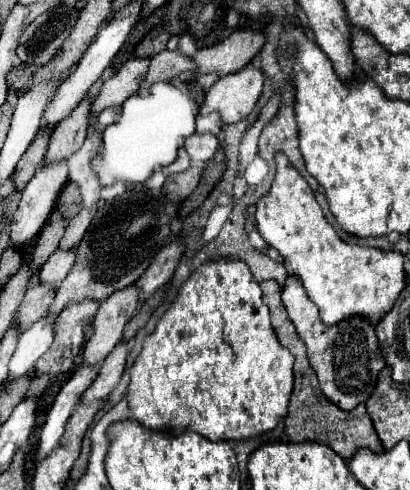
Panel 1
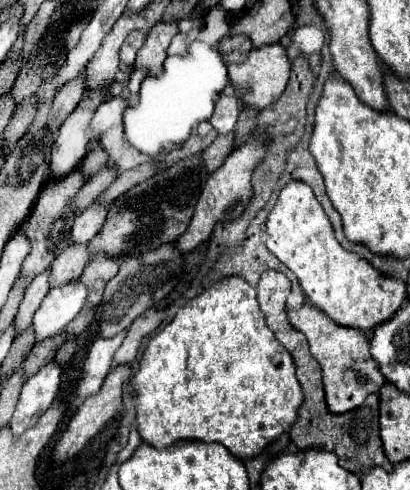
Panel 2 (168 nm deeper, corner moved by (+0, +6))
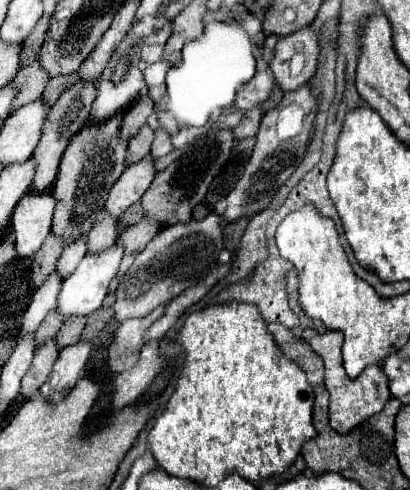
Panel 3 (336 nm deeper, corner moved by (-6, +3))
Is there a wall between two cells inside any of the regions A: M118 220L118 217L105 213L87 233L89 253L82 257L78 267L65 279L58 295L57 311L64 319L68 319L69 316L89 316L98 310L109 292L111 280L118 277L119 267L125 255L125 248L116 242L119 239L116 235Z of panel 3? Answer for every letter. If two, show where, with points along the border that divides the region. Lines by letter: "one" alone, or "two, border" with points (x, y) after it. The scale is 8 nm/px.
A: two, border (116, 242), (100, 251), (89, 253)

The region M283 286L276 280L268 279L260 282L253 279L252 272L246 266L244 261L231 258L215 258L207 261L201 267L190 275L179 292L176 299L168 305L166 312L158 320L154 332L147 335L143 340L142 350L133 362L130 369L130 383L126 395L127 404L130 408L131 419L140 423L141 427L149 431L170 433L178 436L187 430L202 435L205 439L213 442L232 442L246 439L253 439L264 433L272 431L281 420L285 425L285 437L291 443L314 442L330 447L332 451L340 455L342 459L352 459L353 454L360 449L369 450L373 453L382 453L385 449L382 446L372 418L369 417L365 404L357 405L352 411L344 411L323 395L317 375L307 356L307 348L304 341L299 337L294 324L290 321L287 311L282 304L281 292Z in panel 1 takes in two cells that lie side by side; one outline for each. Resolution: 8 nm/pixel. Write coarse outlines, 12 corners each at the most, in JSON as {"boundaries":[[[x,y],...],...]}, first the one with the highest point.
{"boundaries":[[[239,259],[143,340],[131,419],[213,442],[289,414],[295,359]],[[260,282],[278,342],[293,355],[284,418],[291,443],[330,447],[342,459],[382,453],[365,404],[344,411],[323,395],[282,304]]]}

